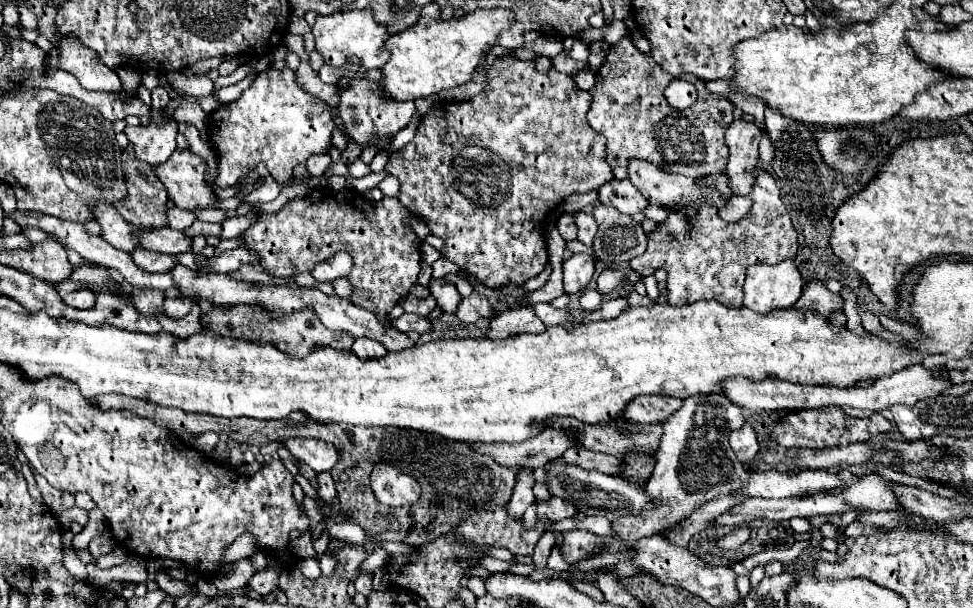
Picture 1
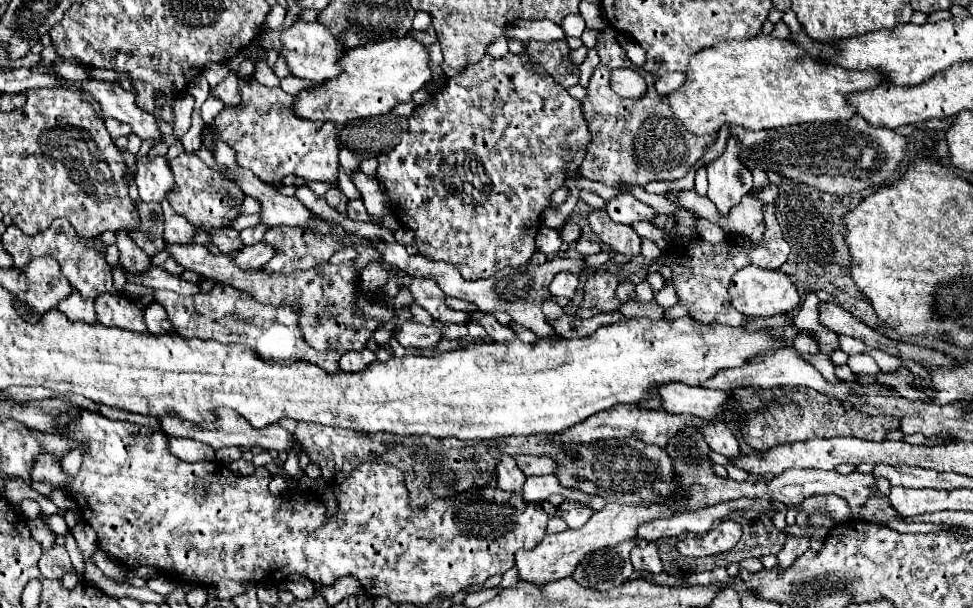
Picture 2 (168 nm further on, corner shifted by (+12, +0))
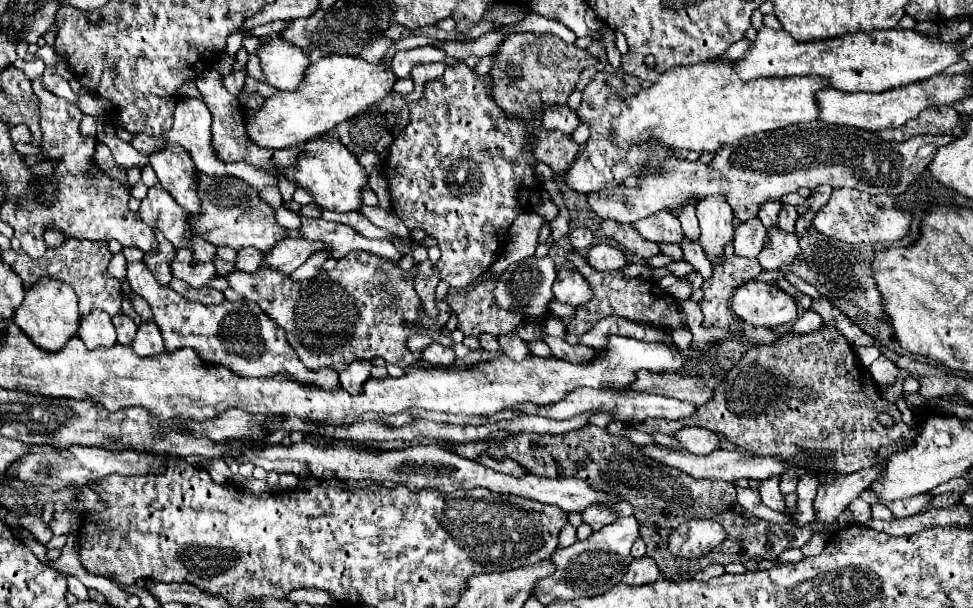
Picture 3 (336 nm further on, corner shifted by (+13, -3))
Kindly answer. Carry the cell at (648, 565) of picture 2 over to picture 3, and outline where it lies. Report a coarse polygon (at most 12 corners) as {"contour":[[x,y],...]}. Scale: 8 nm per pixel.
{"contour":[[642,556],[628,566],[622,584],[658,580],[654,558]]}

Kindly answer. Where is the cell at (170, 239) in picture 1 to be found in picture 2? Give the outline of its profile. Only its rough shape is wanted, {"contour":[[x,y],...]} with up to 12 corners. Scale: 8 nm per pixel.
{"contour":[[167,245],[185,269],[267,305],[297,305],[317,351],[365,349],[353,261],[241,269],[203,245]]}

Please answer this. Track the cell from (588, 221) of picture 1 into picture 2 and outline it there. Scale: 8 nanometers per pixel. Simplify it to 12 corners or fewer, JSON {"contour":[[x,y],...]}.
{"contour":[[579,239],[577,251],[583,257],[599,253],[601,247],[595,241]]}

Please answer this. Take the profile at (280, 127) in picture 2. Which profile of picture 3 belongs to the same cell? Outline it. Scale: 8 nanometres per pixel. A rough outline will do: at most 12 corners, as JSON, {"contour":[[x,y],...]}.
{"contour":[[330,134],[298,144],[280,176],[320,208],[358,210],[368,184]]}

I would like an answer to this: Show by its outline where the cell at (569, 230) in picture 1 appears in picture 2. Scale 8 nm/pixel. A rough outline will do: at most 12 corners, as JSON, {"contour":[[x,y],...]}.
{"contour":[[565,223],[559,235],[565,243],[575,243],[581,237],[577,223]]}

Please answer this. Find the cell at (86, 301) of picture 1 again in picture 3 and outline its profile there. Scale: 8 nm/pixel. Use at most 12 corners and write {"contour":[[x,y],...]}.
{"contour":[[96,308],[78,320],[78,336],[88,348],[110,346],[116,330]]}

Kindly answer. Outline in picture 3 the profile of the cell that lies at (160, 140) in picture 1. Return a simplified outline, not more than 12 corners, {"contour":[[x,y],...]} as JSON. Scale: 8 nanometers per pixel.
{"contour":[[152,186],[138,216],[188,248],[188,212]]}

